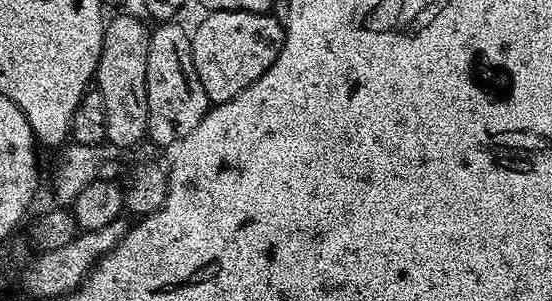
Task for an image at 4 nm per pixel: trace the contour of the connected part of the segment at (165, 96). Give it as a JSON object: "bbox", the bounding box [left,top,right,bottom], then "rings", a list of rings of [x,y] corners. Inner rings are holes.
{"bbox":[147,22,211,146],"rings":[[[161,22],[149,33],[147,50],[147,118],[148,139],[157,144],[176,146],[209,113],[211,105],[199,74],[195,74],[193,41],[177,22]]]}

